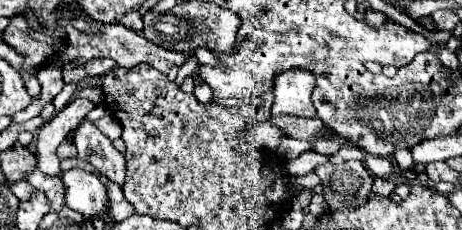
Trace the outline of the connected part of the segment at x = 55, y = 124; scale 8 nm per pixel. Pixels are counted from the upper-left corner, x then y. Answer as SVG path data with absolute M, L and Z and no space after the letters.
M75 98L65 106L65 110L57 112L55 118L51 118L39 129L37 136L37 166L45 174L59 174L61 158L57 156L57 146L73 134L73 130L85 120L85 116L93 110L93 102L85 98Z

